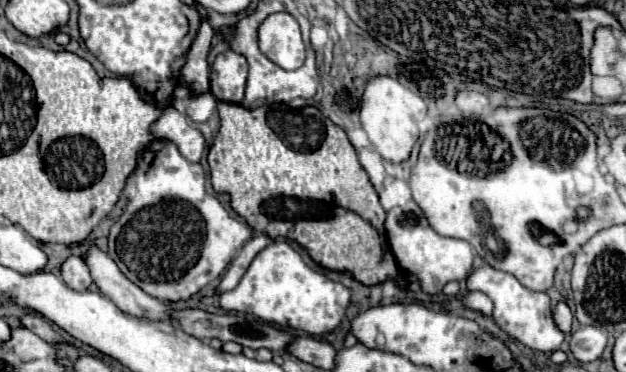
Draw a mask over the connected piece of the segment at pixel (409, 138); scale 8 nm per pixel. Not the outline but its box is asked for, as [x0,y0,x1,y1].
[360,77,426,163]

